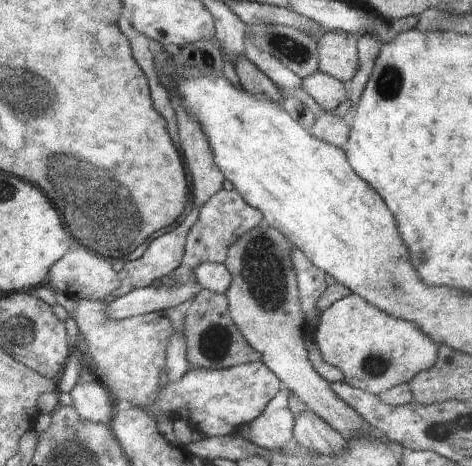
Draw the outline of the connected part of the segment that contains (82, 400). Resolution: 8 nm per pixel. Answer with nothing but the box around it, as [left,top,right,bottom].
[69,380,118,426]

